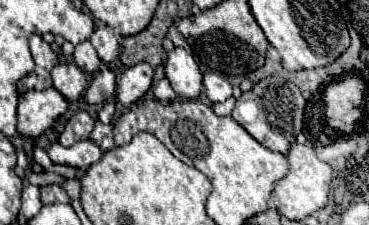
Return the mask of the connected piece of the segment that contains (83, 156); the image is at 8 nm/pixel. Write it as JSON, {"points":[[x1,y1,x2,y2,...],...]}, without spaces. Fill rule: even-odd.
{"points":[[84,139,84,141,78,141,76,145,72,145,70,149,68,147,62,147,60,143,54,143,48,151,48,157,54,161,54,163,60,163,60,165,74,165,78,169,86,169,90,167,92,163,98,163,104,155,104,151,100,149,98,143,94,143,92,139]]}

